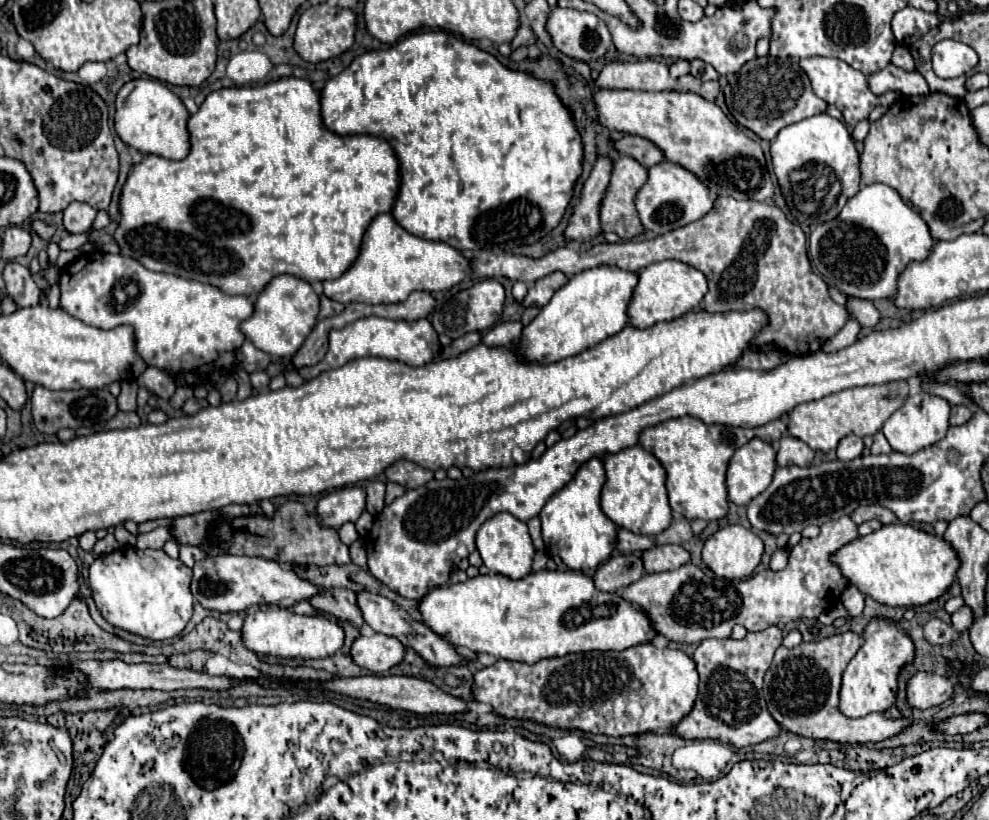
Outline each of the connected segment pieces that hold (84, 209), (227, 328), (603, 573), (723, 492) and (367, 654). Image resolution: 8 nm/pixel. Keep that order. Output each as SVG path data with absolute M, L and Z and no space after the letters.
M73 202L65 212L63 212L63 226L71 234L81 234L91 230L91 224L97 216L97 210L91 208L89 204L83 202Z
M93 250L79 256L79 260L61 268L59 274L59 308L79 318L85 324L109 330L121 324L133 328L135 334L135 352L145 360L147 366L159 368L173 376L193 372L205 364L211 364L219 358L221 352L235 352L241 348L245 336L239 330L239 324L253 314L253 302L247 296L229 296L211 284L197 280L187 280L175 274L151 272L143 268L137 260L131 260L121 254L105 254Z
M613 554L607 562L603 562L593 578L595 588L601 592L611 592L611 594L621 594L623 588L633 584L643 576L643 562L637 554Z
M693 416L671 418L655 426L645 428L639 434L639 446L651 452L667 472L665 488L669 496L669 506L673 512L683 514L687 520L719 520L727 514L727 486L725 472L733 450L747 444L753 438L765 438L773 444L787 432L785 420L773 420L757 428L733 428L725 424L705 424Z
M361 634L351 644L353 662L373 674L381 674L391 666L399 664L403 660L403 654L405 654L403 644L383 634L371 634L371 636Z

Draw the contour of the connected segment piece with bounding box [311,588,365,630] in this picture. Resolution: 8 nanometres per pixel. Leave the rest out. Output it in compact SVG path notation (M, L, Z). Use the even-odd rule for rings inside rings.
M329 588L329 590L319 592L311 600L311 604L321 614L329 614L329 616L341 620L341 622L349 622L357 630L361 630L363 624L365 624L361 612L359 612L359 606L357 606L357 594L353 590Z

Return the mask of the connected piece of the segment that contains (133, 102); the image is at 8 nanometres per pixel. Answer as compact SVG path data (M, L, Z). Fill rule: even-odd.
M137 78L121 86L115 98L115 132L119 138L137 148L141 154L157 154L171 160L181 160L189 152L189 132L187 132L189 112L177 94L173 94L165 84L151 78Z

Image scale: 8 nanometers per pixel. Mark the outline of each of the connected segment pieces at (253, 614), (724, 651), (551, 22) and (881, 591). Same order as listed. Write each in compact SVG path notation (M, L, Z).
M263 606L255 608L247 614L243 628L241 628L243 644L251 648L259 656L275 656L275 658L327 658L335 654L343 646L343 628L339 626L337 620L327 618L327 616L299 616L291 612L289 608L279 608L279 606Z
M779 626L763 632L747 632L743 640L703 640L699 642L693 660L699 672L699 696L693 710L675 726L681 738L711 738L743 748L769 738L775 738L783 728L773 720L763 696L763 674L767 672L775 650L781 646L783 632Z
M555 8L547 20L547 32L557 50L585 62L603 58L611 46L611 34L603 20L573 8Z
M901 522L851 540L831 554L831 562L851 586L887 606L921 606L939 598L949 590L959 568L957 554L943 538Z

